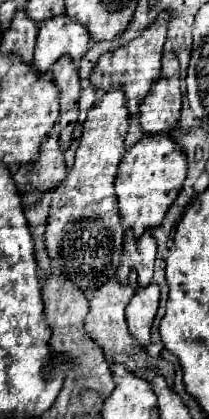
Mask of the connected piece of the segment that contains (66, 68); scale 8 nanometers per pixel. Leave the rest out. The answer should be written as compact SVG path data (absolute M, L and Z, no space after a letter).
M69 56L59 58L53 66L51 66L51 74L55 84L61 90L61 122L59 122L59 140L61 140L61 148L67 150L69 142L71 142L71 134L73 134L73 124L79 118L79 94L81 94L81 84L79 84L79 66L75 60L71 60Z

